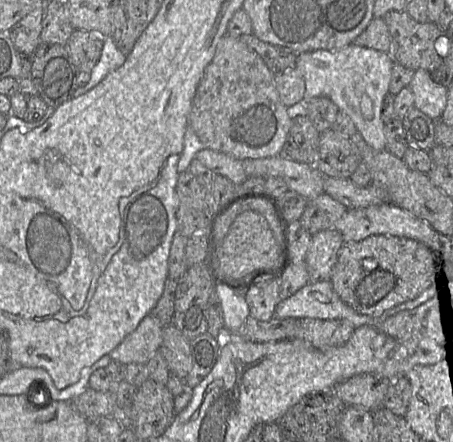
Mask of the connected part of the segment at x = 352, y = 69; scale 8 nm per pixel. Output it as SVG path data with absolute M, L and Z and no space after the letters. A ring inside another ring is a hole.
M354 44L339 50L297 53L296 69L305 81L304 99L327 97L353 120L359 136L373 149L386 149L382 105L389 93L394 61L387 52Z

